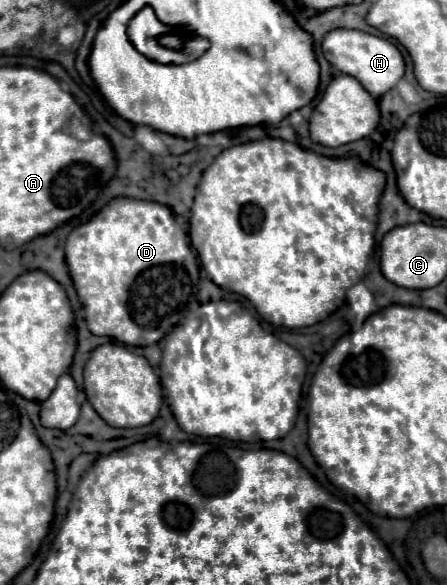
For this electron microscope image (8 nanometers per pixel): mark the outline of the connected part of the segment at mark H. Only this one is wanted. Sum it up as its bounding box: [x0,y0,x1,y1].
[322,29,404,97]

